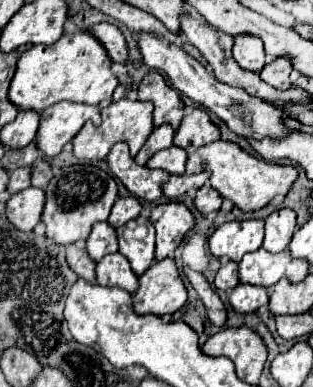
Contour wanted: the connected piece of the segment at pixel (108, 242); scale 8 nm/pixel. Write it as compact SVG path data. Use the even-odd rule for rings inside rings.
M101 221L91 229L91 235L87 237L87 253L93 261L101 261L105 255L117 251L117 233L107 223Z

